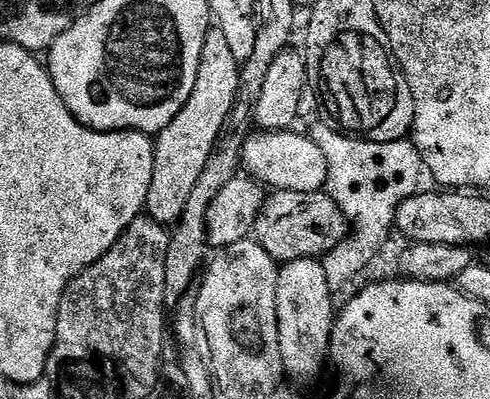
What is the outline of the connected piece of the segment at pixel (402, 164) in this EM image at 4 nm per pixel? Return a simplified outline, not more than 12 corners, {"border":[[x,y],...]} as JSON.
{"border":[[325,123],[326,194],[350,227],[322,260],[332,292],[386,245],[425,168],[409,139]]}

